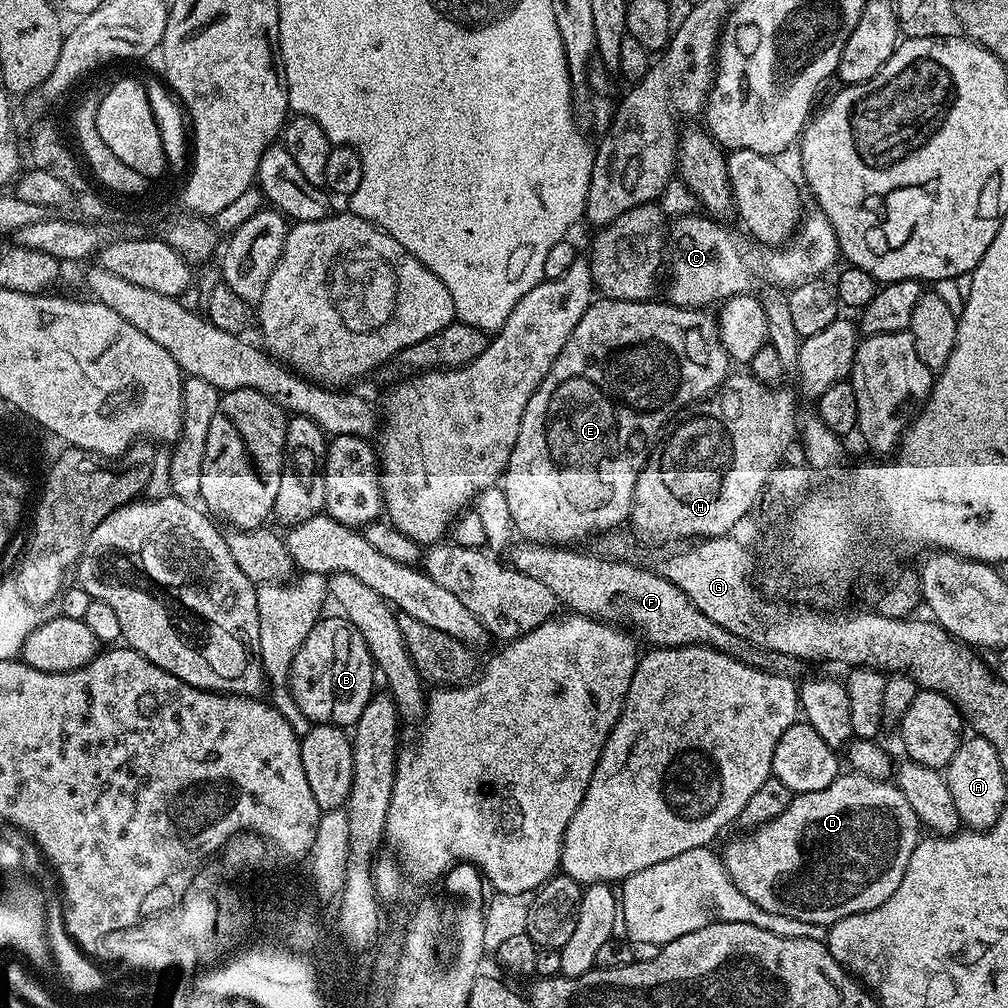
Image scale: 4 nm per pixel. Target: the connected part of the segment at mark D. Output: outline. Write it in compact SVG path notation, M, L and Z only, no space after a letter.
M849 771L847 774L837 776L834 782L830 782L830 786L826 786L826 790L793 795L790 806L786 806L786 810L782 810L782 814L778 818L774 818L769 824L764 824L754 831L743 834L742 838L730 841L724 852L722 851L724 866L742 894L746 895L746 898L750 898L750 902L754 902L754 906L762 906L762 910L770 910L770 914L786 914L786 918L798 918L798 922L814 922L831 926L834 922L838 922L850 914L869 912L882 906L882 902L886 902L886 898L890 898L890 894L894 894L894 890L898 890L908 869L910 854L914 854L917 844L922 839L922 825L918 814L906 800L906 794L897 788L895 783L888 780L875 780L869 776L862 776L858 772Z

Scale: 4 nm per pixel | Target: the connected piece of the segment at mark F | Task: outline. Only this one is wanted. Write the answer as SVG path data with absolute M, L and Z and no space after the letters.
M520 540L515 543L510 555L516 570L544 582L559 603L567 605L570 607L567 609L577 615L605 622L628 622L655 647L679 648L682 645L706 644L737 659L745 659L749 655L751 641L711 622L690 602L684 591L659 571L642 568L631 561L608 560L592 552L584 554L576 551L580 550Z

